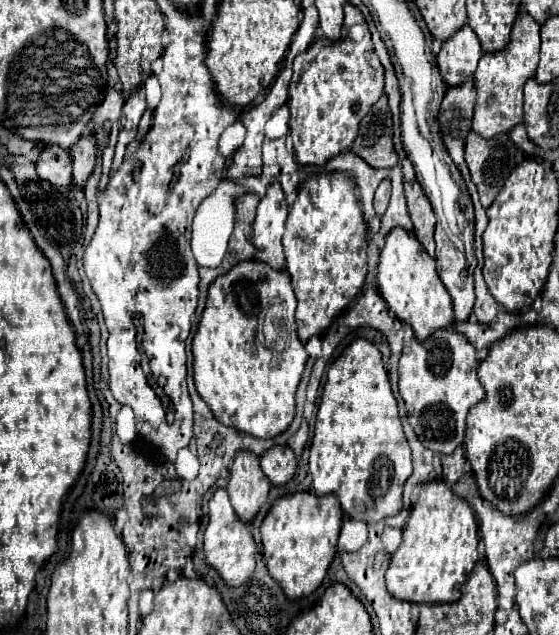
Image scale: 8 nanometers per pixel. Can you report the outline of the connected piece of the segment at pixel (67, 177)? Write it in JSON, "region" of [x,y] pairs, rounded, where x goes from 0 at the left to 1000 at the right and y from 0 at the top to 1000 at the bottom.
{"region":[[[82,230],[64,255],[68,277],[93,293],[125,293],[129,287],[129,249],[125,239],[107,230]]]}

